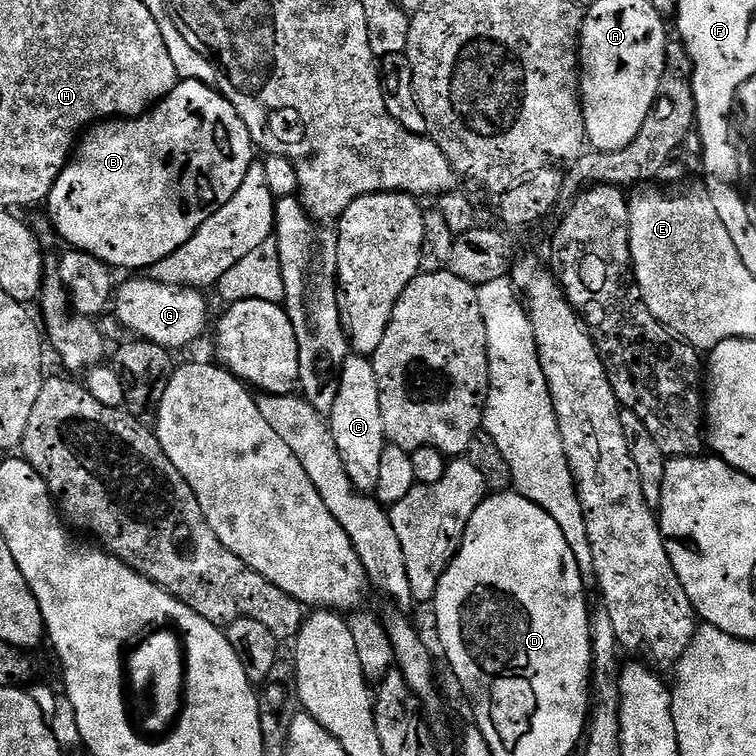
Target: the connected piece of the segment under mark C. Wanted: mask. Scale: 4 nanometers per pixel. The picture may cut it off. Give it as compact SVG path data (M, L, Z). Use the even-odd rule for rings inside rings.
M350 354L346 358L340 371L338 399L330 413L330 427L338 454L342 454L342 466L346 468L352 485L359 492L375 493L386 441L382 426L382 406L378 402L378 378L369 357Z

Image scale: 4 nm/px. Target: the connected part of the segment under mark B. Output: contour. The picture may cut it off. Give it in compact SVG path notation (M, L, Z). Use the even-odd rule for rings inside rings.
M180 80L175 90L147 114L135 118L101 120L91 125L75 145L68 165L54 182L46 201L46 209L48 208L49 214L52 215L52 224L56 227L57 234L75 251L90 254L113 270L119 268L150 270L155 264L162 262L162 258L174 254L178 246L190 242L190 238L200 229L202 222L206 222L219 208L226 206L230 198L234 198L238 186L242 186L242 178L246 178L246 170L250 170L250 166L254 163L252 152L254 153L254 145L250 138L250 130L246 130L246 122L238 118L238 110L234 110L232 103L213 85L204 84L200 80Z

